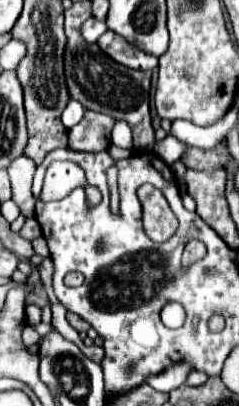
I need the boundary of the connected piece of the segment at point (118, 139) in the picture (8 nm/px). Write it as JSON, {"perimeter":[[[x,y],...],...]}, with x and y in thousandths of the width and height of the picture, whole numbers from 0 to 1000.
{"perimeter":[[[502,298],[477,323],[469,323],[469,352],[494,357],[494,362],[519,362],[519,367],[552,367],[552,328],[544,328],[544,313]]]}

